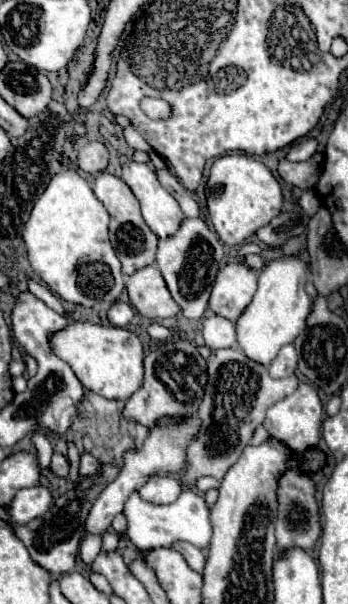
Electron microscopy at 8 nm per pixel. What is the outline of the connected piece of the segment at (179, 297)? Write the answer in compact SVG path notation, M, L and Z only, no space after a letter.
M185 219L177 235L165 241L159 241L157 267L167 283L171 297L179 305L185 319L199 321L205 315L209 293L223 261L225 261L225 253L223 253L221 241L213 231L209 231L205 221L201 219Z

